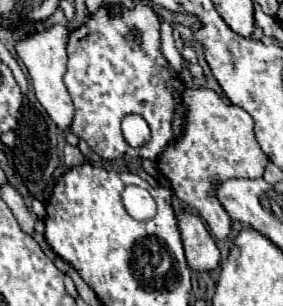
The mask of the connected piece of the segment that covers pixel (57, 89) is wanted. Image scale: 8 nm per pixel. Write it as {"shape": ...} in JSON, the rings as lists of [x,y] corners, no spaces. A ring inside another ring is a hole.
{"shape":[[[53,25],[51,29],[33,33],[33,35],[25,37],[21,43],[17,43],[17,55],[23,59],[25,67],[29,69],[37,99],[61,131],[71,127],[73,113],[75,113],[71,95],[67,93],[67,87],[63,83],[63,75],[65,75],[65,67],[67,67],[67,39],[69,39],[67,27]]]}

